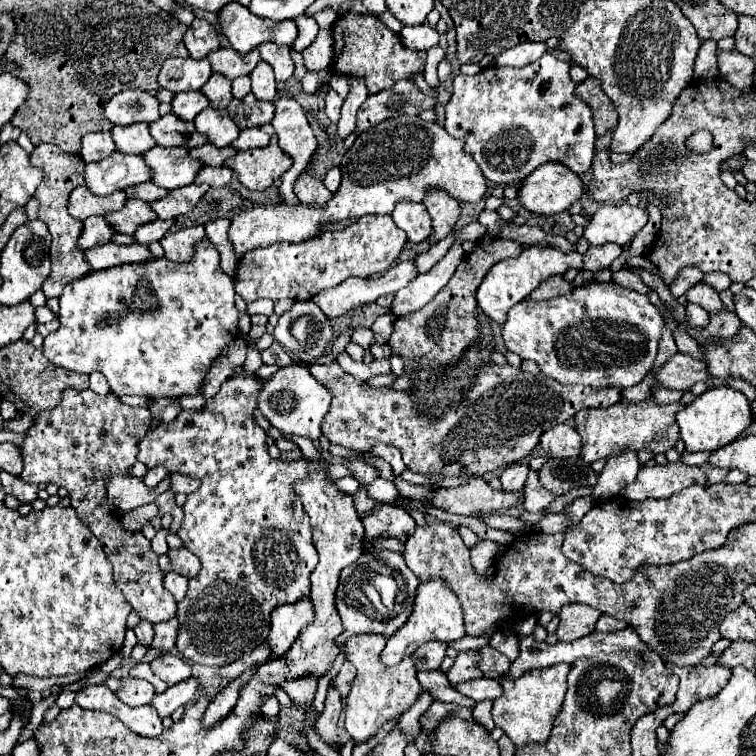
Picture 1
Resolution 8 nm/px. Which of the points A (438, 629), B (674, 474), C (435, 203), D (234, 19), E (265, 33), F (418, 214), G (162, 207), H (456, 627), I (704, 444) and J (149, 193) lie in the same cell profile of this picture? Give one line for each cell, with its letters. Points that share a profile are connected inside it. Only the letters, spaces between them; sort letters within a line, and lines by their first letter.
A H
B
C
D E
F
G
I
J

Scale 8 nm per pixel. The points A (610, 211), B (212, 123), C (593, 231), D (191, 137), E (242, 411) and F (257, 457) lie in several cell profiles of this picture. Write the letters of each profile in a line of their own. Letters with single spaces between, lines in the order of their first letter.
A C
B
D
E F

